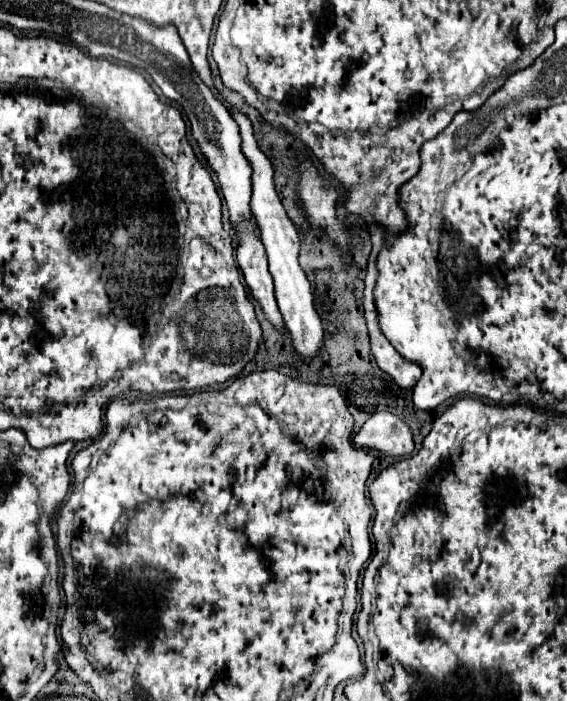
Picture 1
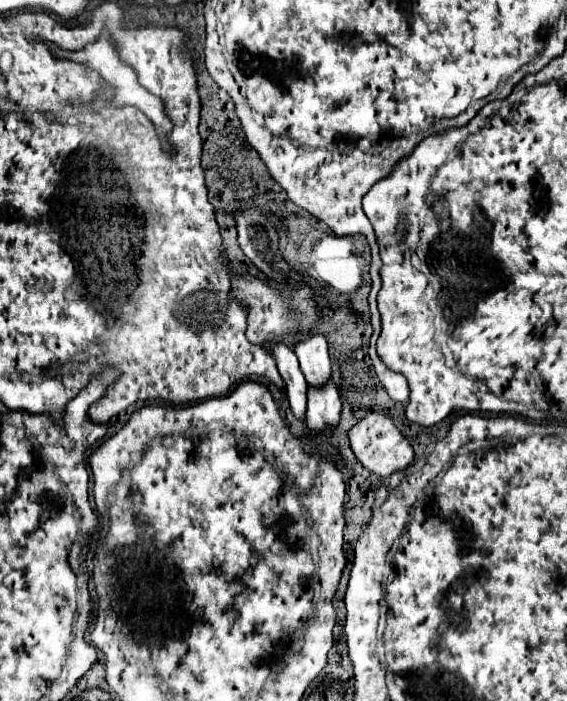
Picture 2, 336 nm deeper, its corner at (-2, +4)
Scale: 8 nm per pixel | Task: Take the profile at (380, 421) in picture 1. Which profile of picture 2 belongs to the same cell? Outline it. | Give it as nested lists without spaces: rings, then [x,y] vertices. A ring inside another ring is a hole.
[[[369,414],[359,424],[349,430],[349,444],[357,460],[375,476],[387,478],[397,470],[405,470],[413,460],[413,448],[407,438],[397,430],[389,416],[383,414]]]

